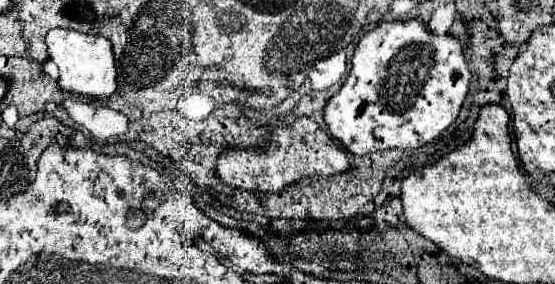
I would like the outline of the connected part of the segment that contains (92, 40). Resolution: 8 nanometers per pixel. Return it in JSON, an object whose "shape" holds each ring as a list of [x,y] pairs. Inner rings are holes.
{"shape":[[[55,29],[47,33],[47,53],[49,58],[59,67],[57,85],[61,91],[79,93],[93,99],[107,99],[117,89],[117,71],[113,49],[107,37],[101,35],[85,35],[73,29]]]}

